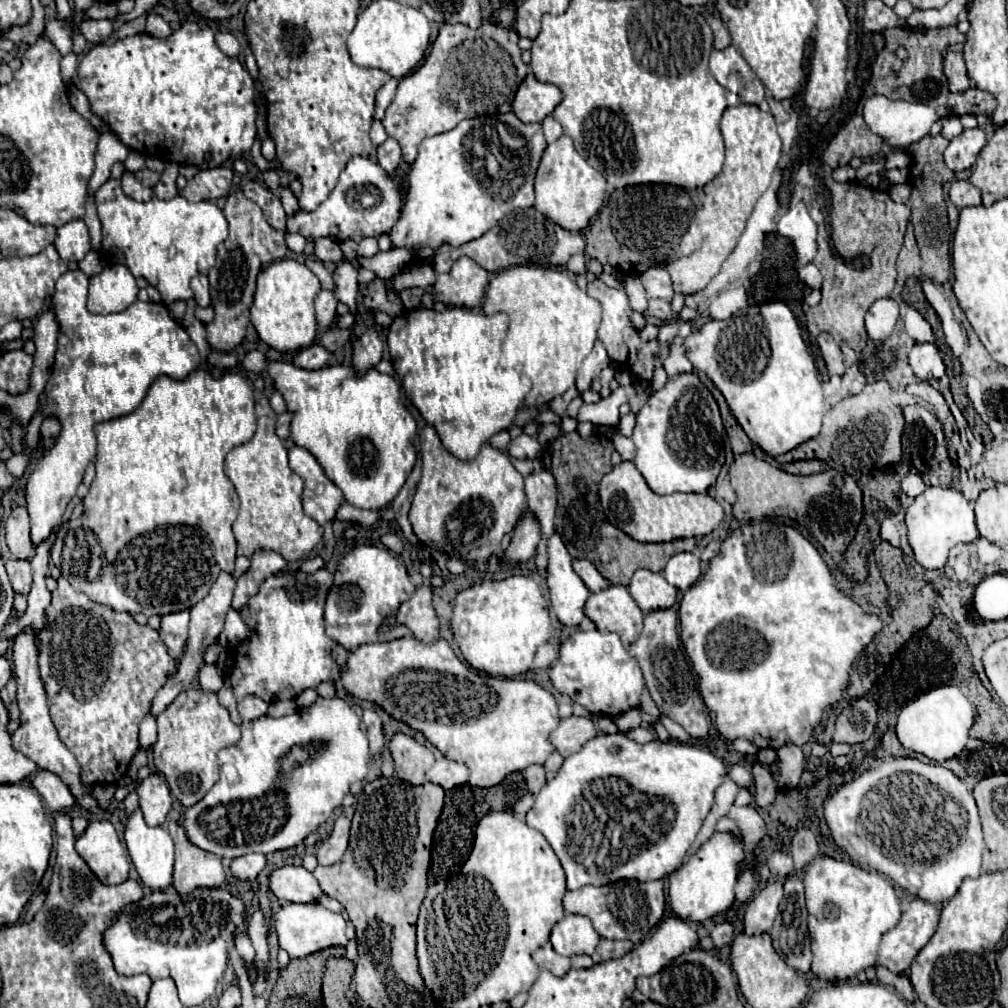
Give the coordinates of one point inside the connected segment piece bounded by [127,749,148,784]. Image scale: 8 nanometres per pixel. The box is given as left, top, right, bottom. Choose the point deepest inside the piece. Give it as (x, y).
(139, 760)

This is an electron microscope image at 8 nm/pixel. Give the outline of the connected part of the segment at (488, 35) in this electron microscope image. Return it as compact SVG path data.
M516 1L500 5L492 17L494 23L484 19L484 25L476 31L468 25L444 23L424 65L398 83L396 97L386 109L382 125L390 137L398 137L406 163L414 163L414 149L424 137L450 131L462 119L508 113L512 109L514 93L526 77L526 65L520 59L518 47L520 37L512 29L516 19Z

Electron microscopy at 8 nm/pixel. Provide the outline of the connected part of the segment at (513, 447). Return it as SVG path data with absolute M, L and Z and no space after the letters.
M522 433L514 441L510 441L508 453L518 459L538 459L542 455L542 445L534 437Z

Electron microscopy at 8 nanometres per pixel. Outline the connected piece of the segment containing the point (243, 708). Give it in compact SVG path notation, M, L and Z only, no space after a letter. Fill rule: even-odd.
M246 697L238 703L238 711L240 711L240 717L244 721L252 721L252 719L266 715L268 703L264 703L260 697Z

